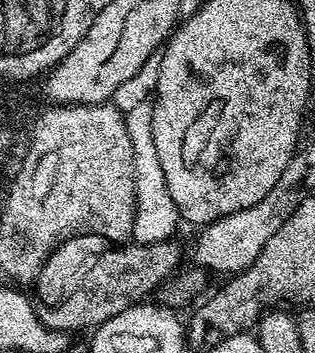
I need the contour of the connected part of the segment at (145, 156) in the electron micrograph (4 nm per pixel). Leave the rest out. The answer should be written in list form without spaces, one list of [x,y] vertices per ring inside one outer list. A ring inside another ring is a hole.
[[[140,101],[124,113],[126,131],[130,133],[130,147],[134,151],[134,187],[136,188],[136,218],[132,237],[141,245],[153,245],[167,241],[173,236],[176,224],[182,218],[176,209],[174,199],[166,187],[166,175],[162,175],[162,163],[158,159],[158,147],[154,147],[154,127],[152,126],[152,101]]]

